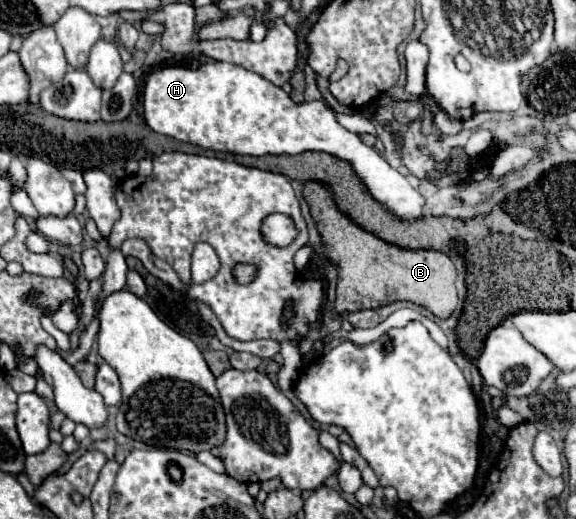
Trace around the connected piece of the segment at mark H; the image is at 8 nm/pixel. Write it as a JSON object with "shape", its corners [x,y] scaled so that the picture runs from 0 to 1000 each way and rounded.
{"shape":[[[366,118],[342,133],[290,125],[255,148],[248,175],[248,214],[255,241],[280,260],[366,291],[408,299],[516,299],[530,291],[564,291],[613,318],[648,383],[696,422],[734,414],[734,380],[686,329],[655,287],[634,279],[620,256],[585,237],[582,214],[561,195],[512,198],[488,168],[408,121]]]}

